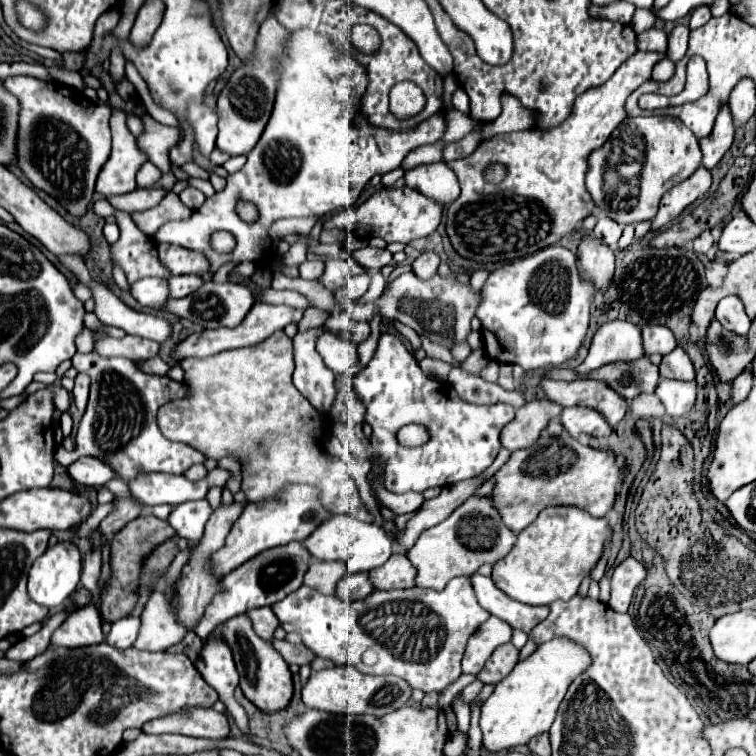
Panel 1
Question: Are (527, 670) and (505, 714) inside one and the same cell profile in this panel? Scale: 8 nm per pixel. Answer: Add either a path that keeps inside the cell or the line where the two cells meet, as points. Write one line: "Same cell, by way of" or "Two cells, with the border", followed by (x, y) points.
Same cell, by way of (521, 692)

